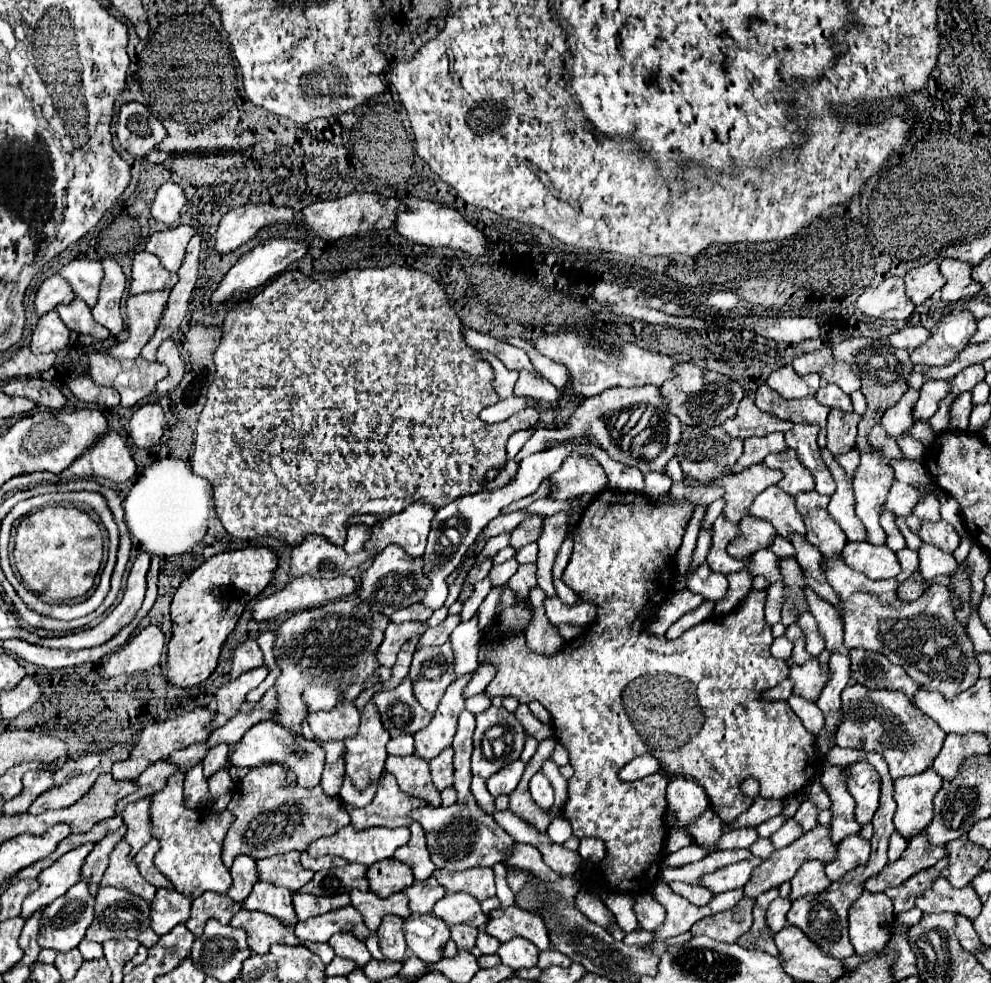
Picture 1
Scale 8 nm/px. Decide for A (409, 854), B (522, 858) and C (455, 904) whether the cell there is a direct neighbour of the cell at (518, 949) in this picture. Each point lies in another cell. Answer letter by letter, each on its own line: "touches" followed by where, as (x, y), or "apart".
A: apart
B: apart
C: apart

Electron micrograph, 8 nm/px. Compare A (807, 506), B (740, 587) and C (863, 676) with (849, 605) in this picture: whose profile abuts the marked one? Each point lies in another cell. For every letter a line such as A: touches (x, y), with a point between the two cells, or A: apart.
A: touches (832, 557)
B: apart
C: touches (890, 662)

